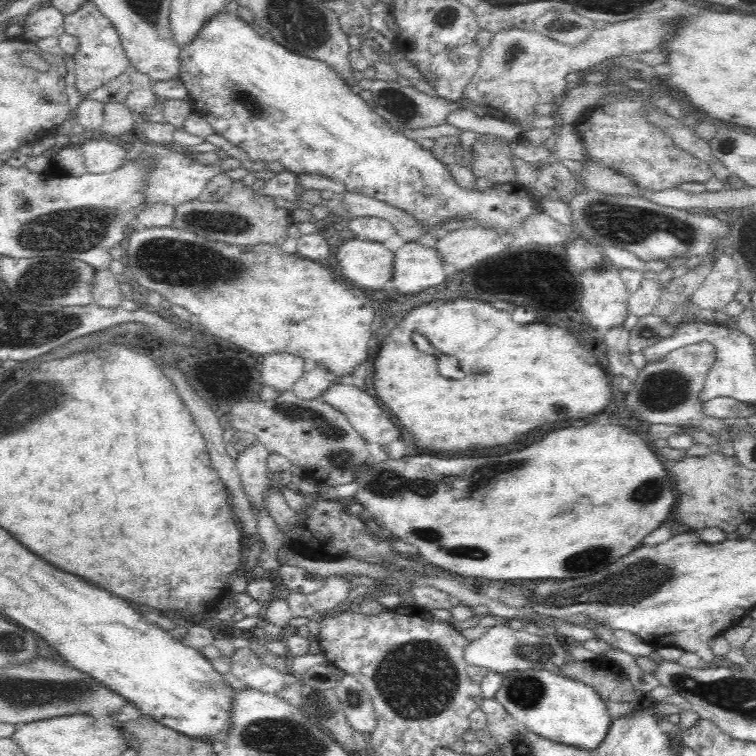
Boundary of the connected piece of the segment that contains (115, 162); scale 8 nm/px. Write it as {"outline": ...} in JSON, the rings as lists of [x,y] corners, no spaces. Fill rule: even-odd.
{"outline":[[[86,138],[79,144],[83,150],[86,174],[108,174],[125,164],[124,147],[116,138]]]}

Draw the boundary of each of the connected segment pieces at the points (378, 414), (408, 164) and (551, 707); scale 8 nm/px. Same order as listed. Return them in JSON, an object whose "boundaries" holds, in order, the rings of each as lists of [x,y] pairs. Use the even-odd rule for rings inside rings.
{"boundaries":[[[[336,381],[321,396],[320,400],[339,410],[368,446],[378,445],[382,447],[390,446],[394,442],[404,442],[401,439],[402,432],[398,430],[398,427],[394,426],[392,420],[386,416],[386,412],[382,411],[381,405],[376,400],[376,397],[367,393],[366,390],[362,391],[358,389],[358,387],[349,381]]],[[[222,12],[214,15],[214,18],[211,18],[206,23],[206,26],[198,33],[194,42],[183,48],[179,52],[179,55],[179,79],[186,87],[187,98],[191,106],[194,107],[193,112],[205,118],[216,134],[224,136],[230,144],[234,144],[234,146],[238,146],[238,148],[244,150],[249,158],[248,163],[260,161],[266,164],[267,162],[276,161],[284,168],[284,171],[292,172],[296,176],[300,174],[324,176],[330,179],[330,181],[340,183],[347,192],[374,198],[408,213],[408,215],[416,219],[416,223],[425,228],[425,233],[430,232],[430,230],[440,231],[442,225],[445,225],[452,219],[456,219],[458,223],[468,223],[468,226],[464,226],[465,228],[472,226],[472,228],[496,230],[505,239],[511,240],[517,229],[524,228],[523,222],[528,217],[539,212],[544,212],[539,204],[539,200],[531,194],[530,190],[516,181],[512,182],[510,186],[502,183],[494,184],[494,186],[484,191],[478,190],[476,186],[470,189],[459,186],[447,166],[434,156],[431,149],[422,147],[421,141],[412,140],[404,136],[400,130],[390,126],[358,93],[355,94],[352,92],[350,87],[346,85],[345,80],[340,78],[340,75],[336,74],[333,68],[330,68],[325,62],[292,53],[292,51],[278,44],[266,34],[258,32],[252,25],[240,21],[235,14]]],[[[530,669],[506,675],[495,699],[514,721],[522,724],[529,732],[582,750],[594,752],[604,742],[614,722],[606,703],[593,688],[549,670]]]]}

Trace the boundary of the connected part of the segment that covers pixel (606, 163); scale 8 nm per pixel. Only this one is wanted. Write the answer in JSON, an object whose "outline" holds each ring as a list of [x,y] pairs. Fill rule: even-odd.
{"outline":[[[634,97],[633,99],[621,99],[607,105],[598,104],[575,121],[576,133],[584,141],[586,152],[600,160],[600,164],[604,167],[630,178],[639,188],[665,190],[665,188],[677,187],[687,182],[705,183],[708,181],[713,175],[706,162],[702,162],[694,155],[678,148],[664,131],[644,119],[644,115],[642,115],[644,100],[644,97]]]}

